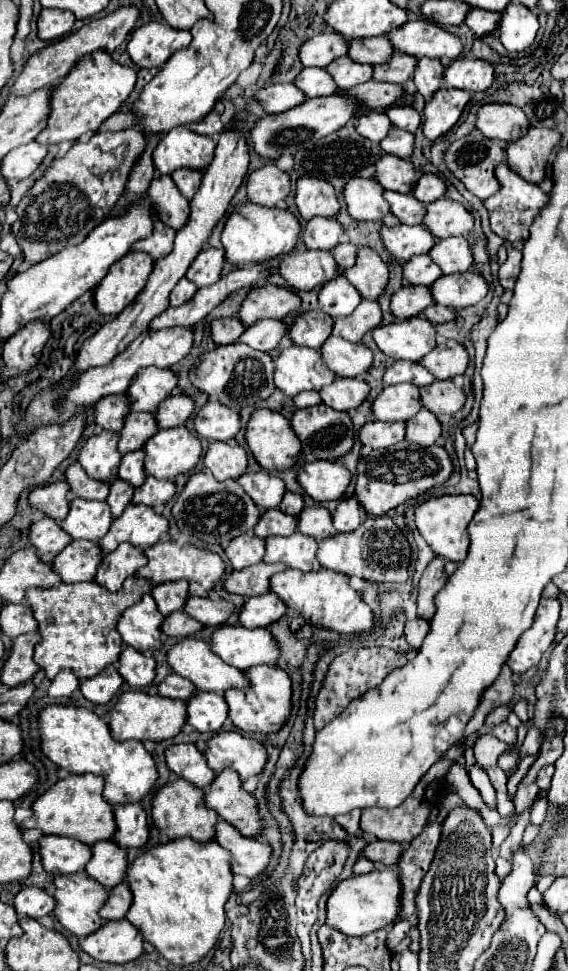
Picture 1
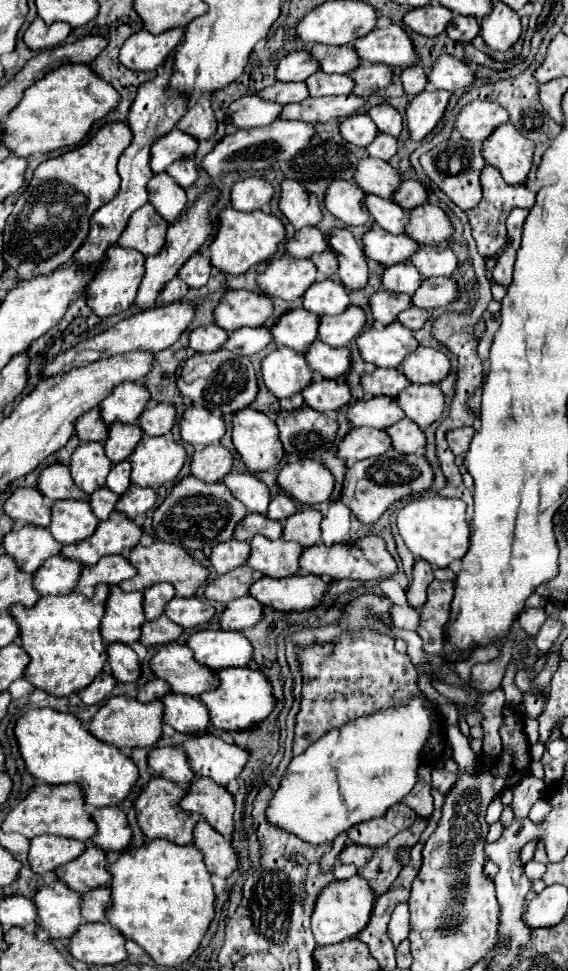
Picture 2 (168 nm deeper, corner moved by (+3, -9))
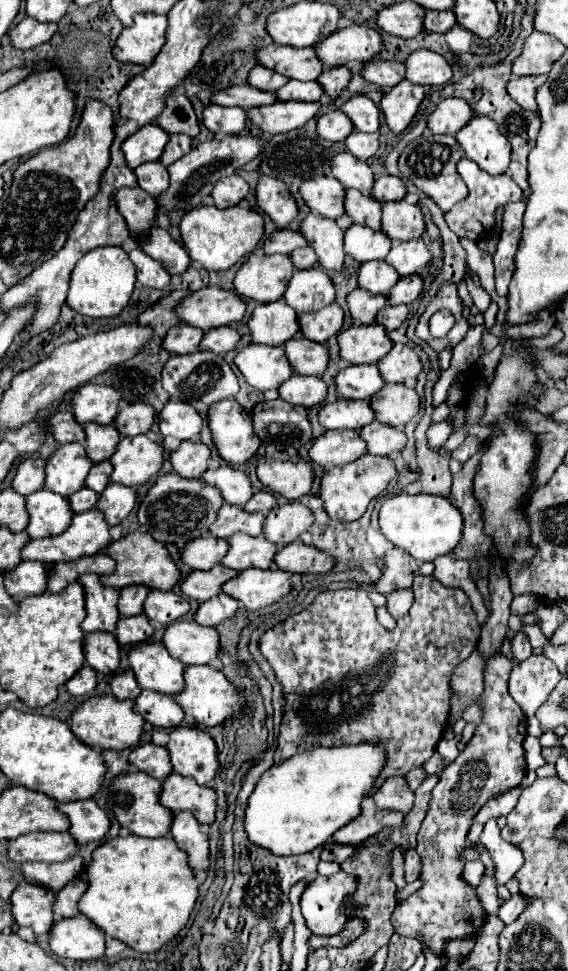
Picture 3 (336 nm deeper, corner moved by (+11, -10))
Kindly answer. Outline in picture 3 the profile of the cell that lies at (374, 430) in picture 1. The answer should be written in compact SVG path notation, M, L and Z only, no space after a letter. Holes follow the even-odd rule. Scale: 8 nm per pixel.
M328 430L308 450L312 462L320 466L344 466L366 452L364 440L356 430Z

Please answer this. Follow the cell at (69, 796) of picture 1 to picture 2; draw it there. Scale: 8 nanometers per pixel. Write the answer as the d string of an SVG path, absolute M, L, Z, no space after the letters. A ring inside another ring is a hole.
M36 783L28 797L24 801L20 801L10 815L6 817L6 821L2 823L2 831L4 833L20 833L28 839L34 839L38 835L60 835L60 837L68 837L68 839L78 839L88 843L94 835L96 835L96 823L92 819L92 815L86 811L84 805L84 793L80 791L80 787L76 783L68 783L68 785L48 785L48 783Z

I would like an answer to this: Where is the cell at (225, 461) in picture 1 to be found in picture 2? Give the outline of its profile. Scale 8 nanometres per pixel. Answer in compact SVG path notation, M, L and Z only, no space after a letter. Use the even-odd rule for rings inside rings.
M216 443L194 453L192 475L206 483L218 483L232 471L232 463L234 463L232 453L220 443Z

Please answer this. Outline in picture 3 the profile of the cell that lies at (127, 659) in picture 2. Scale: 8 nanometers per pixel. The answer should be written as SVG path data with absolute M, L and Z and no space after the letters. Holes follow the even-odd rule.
M92 632L84 636L86 664L102 674L114 674L120 666L120 650L112 632Z

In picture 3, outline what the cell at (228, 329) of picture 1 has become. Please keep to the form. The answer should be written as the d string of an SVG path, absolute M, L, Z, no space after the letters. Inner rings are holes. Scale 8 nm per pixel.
M176 324L174 328L170 328L162 340L162 348L168 354L192 354L198 350L198 342L200 336L204 336L202 330L192 328L188 324Z

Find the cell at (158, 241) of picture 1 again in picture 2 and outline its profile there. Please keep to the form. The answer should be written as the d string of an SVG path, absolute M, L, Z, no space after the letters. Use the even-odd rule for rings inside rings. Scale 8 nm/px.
M148 203L140 207L136 215L132 215L124 233L118 239L118 245L126 249L136 249L144 257L158 255L166 243L166 229L168 229L168 223Z

